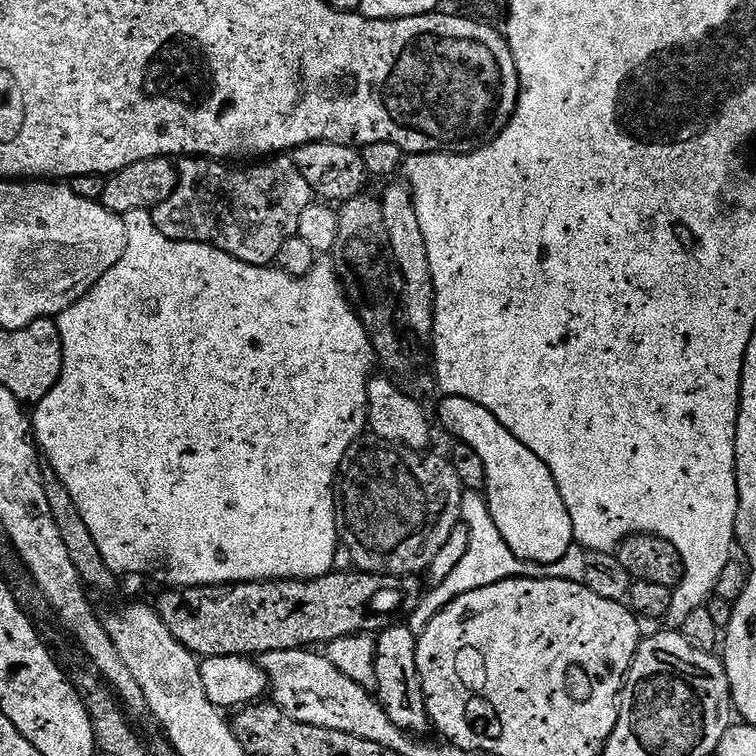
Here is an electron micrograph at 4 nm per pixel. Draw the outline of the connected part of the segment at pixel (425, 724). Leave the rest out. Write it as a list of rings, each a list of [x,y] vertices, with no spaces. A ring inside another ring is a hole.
[[[406,626],[387,628],[376,636],[376,653],[374,654],[374,674],[376,687],[374,695],[386,710],[386,718],[403,731],[413,734],[424,734],[429,731],[428,707],[424,701],[422,682],[418,674],[416,641],[418,637]]]

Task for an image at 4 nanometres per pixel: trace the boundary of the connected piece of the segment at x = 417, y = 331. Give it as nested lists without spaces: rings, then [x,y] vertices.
[[[407,183],[392,184],[385,190],[380,200],[382,218],[386,218],[386,234],[390,234],[392,261],[402,274],[404,289],[400,295],[400,311],[404,314],[404,323],[413,337],[431,337],[434,330],[436,313],[436,291],[434,278],[430,274],[430,258],[426,250],[426,238],[422,238],[422,228],[418,226],[418,216],[412,202],[412,189]]]

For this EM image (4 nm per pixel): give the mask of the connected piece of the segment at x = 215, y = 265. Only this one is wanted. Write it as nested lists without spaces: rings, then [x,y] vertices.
[[[130,210],[123,213],[126,226],[126,250],[122,258],[98,282],[91,290],[80,299],[77,304],[70,306],[56,320],[56,325],[62,338],[62,350],[64,351],[64,369],[50,394],[42,398],[42,402],[35,405],[30,419],[36,437],[36,443],[43,455],[46,464],[51,471],[70,490],[70,498],[74,498],[74,506],[78,506],[78,514],[86,522],[98,550],[102,554],[106,566],[121,577],[128,576],[131,572],[137,572],[140,576],[157,576],[165,580],[165,585],[179,586],[182,588],[201,588],[203,584],[251,584],[258,580],[313,580],[319,576],[333,571],[336,564],[336,548],[338,552],[338,533],[336,531],[336,501],[337,493],[334,491],[336,477],[342,458],[350,445],[365,435],[368,423],[368,382],[373,375],[374,353],[372,344],[368,340],[366,330],[362,322],[356,316],[356,310],[352,301],[346,295],[346,289],[336,275],[336,269],[331,263],[322,264],[316,262],[305,276],[294,277],[281,272],[276,266],[261,266],[259,264],[247,264],[222,250],[212,247],[210,244],[195,244],[194,242],[182,242],[166,238],[154,226],[152,213],[149,210]]]

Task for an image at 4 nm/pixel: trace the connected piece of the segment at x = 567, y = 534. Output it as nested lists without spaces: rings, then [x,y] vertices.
[[[444,396],[439,401],[440,424],[459,443],[470,446],[478,458],[482,458],[482,466],[486,466],[486,499],[490,518],[498,526],[507,546],[518,559],[530,563],[546,564],[558,562],[566,550],[574,545],[572,527],[570,526],[570,510],[566,510],[566,502],[562,502],[562,494],[558,494],[558,486],[554,482],[554,474],[534,454],[534,450],[526,450],[486,406],[478,406],[478,402],[470,402],[470,398]]]

